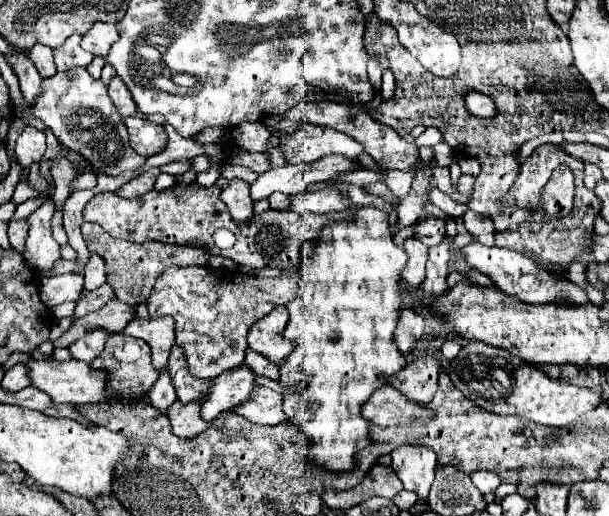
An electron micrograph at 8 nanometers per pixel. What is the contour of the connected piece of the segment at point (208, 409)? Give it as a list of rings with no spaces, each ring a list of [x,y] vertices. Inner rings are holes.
[[[243,363],[231,371],[217,375],[211,383],[209,395],[201,405],[201,417],[213,421],[219,413],[231,411],[249,399],[249,393],[255,385],[255,373]]]

